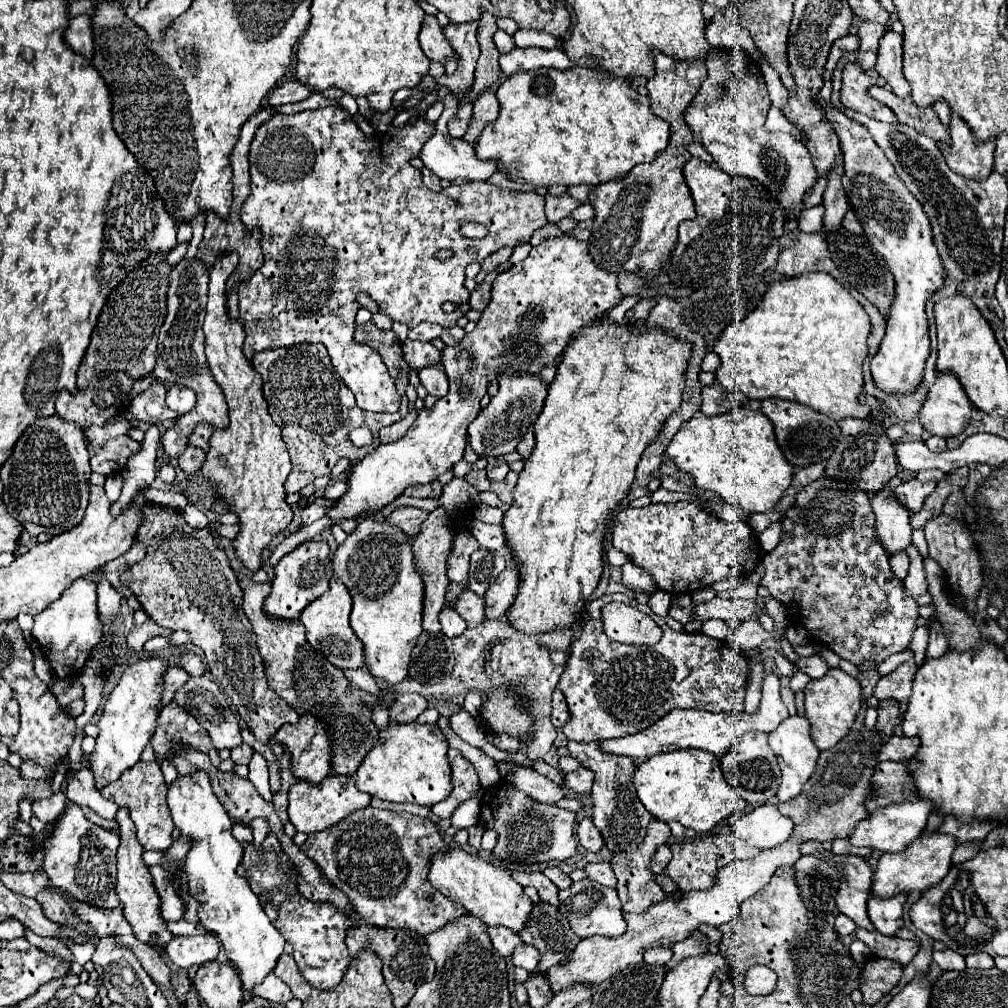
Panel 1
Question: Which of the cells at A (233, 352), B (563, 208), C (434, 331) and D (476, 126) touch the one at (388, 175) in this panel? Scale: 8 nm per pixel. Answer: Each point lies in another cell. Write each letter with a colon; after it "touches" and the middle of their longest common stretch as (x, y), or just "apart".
A: touches (243, 341)
B: touches (544, 210)
C: touches (428, 321)
D: apart

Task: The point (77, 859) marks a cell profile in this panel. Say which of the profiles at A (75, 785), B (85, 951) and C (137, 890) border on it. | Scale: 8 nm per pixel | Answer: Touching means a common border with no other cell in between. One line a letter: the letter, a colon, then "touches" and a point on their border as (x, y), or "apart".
A: touches (75, 803)
B: apart
C: touches (116, 870)

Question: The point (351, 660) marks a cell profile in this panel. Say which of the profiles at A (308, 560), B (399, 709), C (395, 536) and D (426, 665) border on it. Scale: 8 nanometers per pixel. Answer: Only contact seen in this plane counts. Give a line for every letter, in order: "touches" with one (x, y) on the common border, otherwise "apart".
A: touches (318, 598)
B: apart
C: touches (349, 617)
D: apart

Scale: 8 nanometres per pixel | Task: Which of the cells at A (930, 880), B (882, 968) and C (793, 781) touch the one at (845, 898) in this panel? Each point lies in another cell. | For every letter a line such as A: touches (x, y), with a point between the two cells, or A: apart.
A: touches (871, 881)
B: apart
C: apart

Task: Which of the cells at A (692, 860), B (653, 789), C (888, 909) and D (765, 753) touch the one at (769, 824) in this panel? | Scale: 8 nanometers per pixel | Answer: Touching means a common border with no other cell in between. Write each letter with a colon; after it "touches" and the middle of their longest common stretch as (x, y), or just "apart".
A: touches (745, 841)
B: touches (737, 815)
C: apart
D: touches (763, 803)

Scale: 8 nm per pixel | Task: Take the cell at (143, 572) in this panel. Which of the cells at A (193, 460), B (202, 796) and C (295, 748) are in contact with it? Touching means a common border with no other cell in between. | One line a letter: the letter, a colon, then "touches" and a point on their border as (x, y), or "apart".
A: apart
B: apart
C: touches (284, 724)

